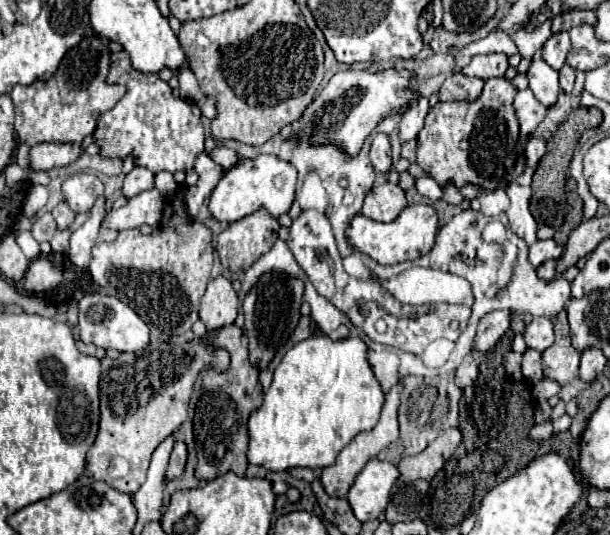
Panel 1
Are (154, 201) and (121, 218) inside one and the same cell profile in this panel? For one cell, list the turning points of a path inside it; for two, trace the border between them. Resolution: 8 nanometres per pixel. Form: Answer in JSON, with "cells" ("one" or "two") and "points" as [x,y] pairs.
{"cells":"one","points":[[121,215]]}

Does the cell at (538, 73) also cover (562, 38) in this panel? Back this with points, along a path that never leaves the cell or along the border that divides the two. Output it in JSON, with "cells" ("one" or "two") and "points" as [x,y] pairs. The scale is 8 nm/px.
{"cells":"two","points":[[540,52],[542,59],[544,59],[544,61],[546,61],[546,63],[548,63],[548,65],[552,67],[552,69],[559,71]]}

